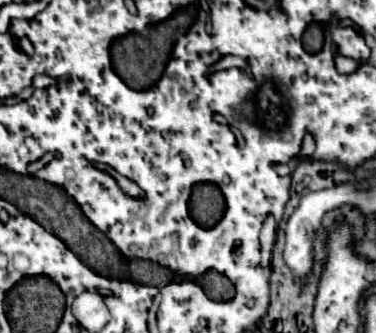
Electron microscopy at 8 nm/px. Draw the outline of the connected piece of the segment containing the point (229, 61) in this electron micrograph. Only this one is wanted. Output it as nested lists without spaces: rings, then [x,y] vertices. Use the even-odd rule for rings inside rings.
[[[226,55],[225,57],[222,57],[220,62],[222,62],[222,68],[223,69],[229,69],[231,67],[239,67],[245,69],[245,71],[249,72],[249,64],[244,59],[233,56],[233,55]]]

